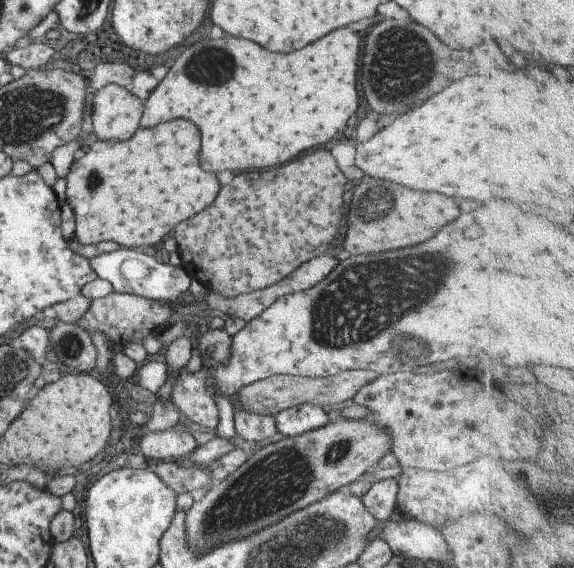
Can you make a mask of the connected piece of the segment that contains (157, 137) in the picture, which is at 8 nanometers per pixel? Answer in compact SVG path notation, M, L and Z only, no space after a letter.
M188 120L138 128L126 142L95 141L65 176L64 200L73 212L73 236L80 244L102 240L128 248L160 242L180 220L204 210L218 194L218 182L198 166L200 134Z

